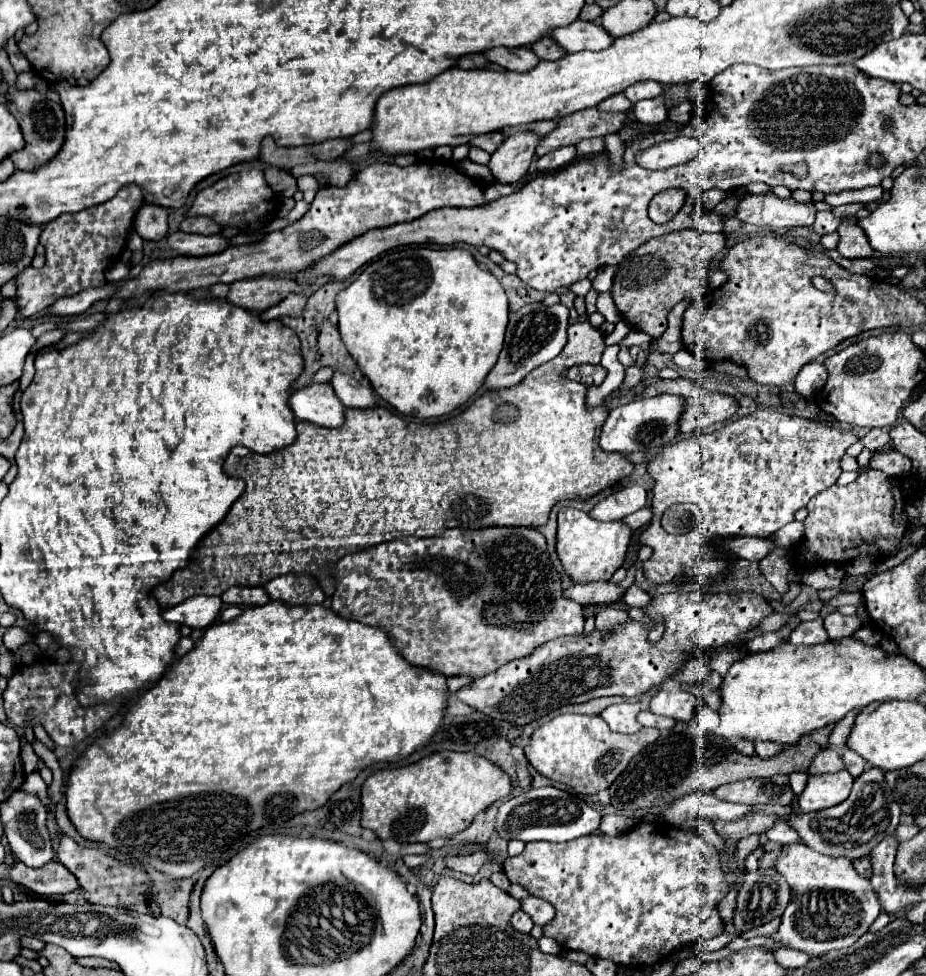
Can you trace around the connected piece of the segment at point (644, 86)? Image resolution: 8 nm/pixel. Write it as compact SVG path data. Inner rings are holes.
M644 81L644 83L636 83L636 85L630 85L624 95L626 99L634 105L642 99L652 99L652 97L658 97L662 93L662 85L658 85L656 81Z

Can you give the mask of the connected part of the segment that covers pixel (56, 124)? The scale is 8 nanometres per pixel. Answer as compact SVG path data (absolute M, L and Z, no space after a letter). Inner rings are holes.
M10 89L6 99L8 99L8 109L18 119L24 133L24 141L26 141L26 147L20 153L12 153L10 159L14 161L18 171L36 171L48 161L52 161L56 153L60 151L60 147L64 145L64 139L66 139L64 111L58 103L46 99L34 89L26 89L26 93L20 93L20 95L18 95L18 89Z

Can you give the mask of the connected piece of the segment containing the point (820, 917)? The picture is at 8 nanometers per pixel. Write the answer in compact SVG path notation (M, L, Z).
M798 841L784 845L780 857L774 861L774 869L792 889L792 899L782 915L782 925L772 935L786 947L802 949L812 957L850 947L880 915L880 903L870 881L860 877L846 857L828 857Z

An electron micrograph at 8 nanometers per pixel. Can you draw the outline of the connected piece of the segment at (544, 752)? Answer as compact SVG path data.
M558 715L532 733L524 749L530 765L544 777L572 787L576 793L594 795L608 789L626 769L630 759L658 739L656 729L642 727L638 733L612 733L600 715Z

